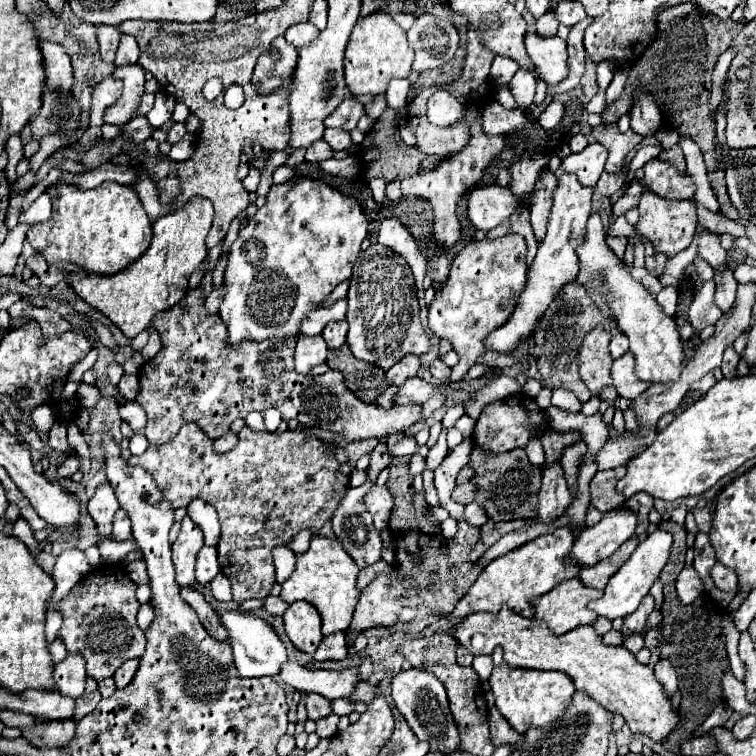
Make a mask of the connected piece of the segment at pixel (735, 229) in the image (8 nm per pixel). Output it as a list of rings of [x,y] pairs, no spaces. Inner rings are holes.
[[[697,206],[697,216],[699,216],[699,224],[703,224],[707,230],[715,232],[715,234],[733,234],[733,236],[745,236],[745,228],[739,222],[727,220],[721,214],[713,214],[703,206]]]

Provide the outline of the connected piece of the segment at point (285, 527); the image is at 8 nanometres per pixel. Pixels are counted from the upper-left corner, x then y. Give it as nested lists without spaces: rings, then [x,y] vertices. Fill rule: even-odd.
[[[185,424],[173,440],[161,446],[149,446],[145,454],[131,456],[129,464],[149,470],[153,478],[157,478],[163,496],[173,504],[173,508],[189,506],[193,498],[201,498],[215,506],[221,520],[221,540],[217,544],[221,572],[231,582],[233,600],[245,602],[249,598],[267,598],[271,594],[275,584],[273,550],[277,546],[285,546],[305,528],[319,530],[333,518],[341,502],[341,492],[345,494],[349,488],[349,476],[339,472],[341,464],[337,462],[333,450],[333,442],[323,442],[309,432],[287,430],[283,434],[261,434],[245,426],[239,432],[239,442],[235,448],[219,454],[213,450],[213,440],[197,424]]]

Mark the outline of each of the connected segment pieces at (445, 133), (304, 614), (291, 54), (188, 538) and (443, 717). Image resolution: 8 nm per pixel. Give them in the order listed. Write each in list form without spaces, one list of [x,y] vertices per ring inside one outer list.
[[[437,86],[425,88],[411,104],[409,104],[409,124],[417,136],[417,148],[425,154],[437,156],[453,156],[469,142],[469,124],[465,120],[457,120],[455,124],[441,128],[427,120],[427,100],[437,90]]]
[[[293,602],[283,614],[285,620],[285,632],[293,646],[301,652],[313,654],[317,646],[323,640],[321,634],[321,618],[317,608],[313,608],[309,602]]]
[[[277,36],[273,44],[259,56],[255,72],[253,72],[253,84],[261,94],[269,94],[277,90],[285,78],[289,78],[297,64],[297,50],[285,42],[283,36]]]
[[[185,516],[181,522],[179,538],[173,544],[175,582],[179,588],[193,588],[197,584],[195,558],[201,548],[203,548],[203,532],[189,516]]]
[[[421,668],[401,670],[397,676],[393,676],[389,688],[391,688],[391,698],[397,706],[397,710],[403,714],[403,718],[407,720],[407,724],[411,726],[413,734],[419,740],[431,742],[431,750],[441,750],[443,754],[457,752],[457,740],[459,740],[457,724],[451,716],[445,688],[437,680],[435,674],[425,672]]]

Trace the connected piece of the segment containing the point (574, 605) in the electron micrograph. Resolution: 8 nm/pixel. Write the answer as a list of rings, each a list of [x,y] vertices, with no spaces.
[[[579,578],[557,584],[551,592],[531,600],[535,618],[547,622],[555,634],[565,634],[577,626],[593,624],[599,616],[587,608],[591,600],[603,596],[603,590],[587,588]]]

